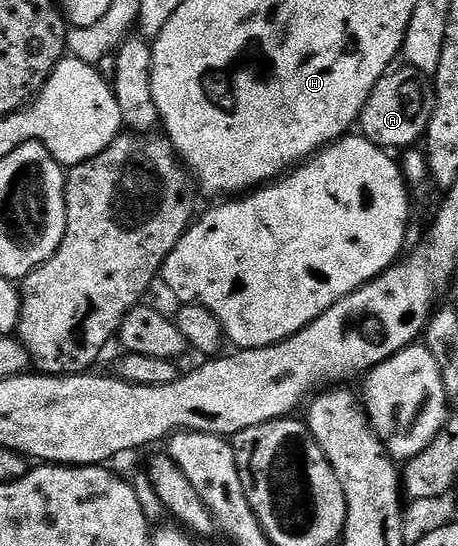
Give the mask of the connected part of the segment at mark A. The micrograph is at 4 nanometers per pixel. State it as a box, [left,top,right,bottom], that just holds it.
[358,66,431,150]

